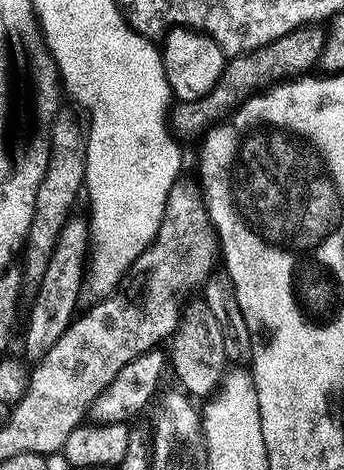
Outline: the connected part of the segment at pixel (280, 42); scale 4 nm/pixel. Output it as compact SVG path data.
M309 25L294 29L253 51L231 56L225 62L224 71L220 75L220 82L216 84L216 88L191 104L193 121L211 125L227 116L248 96L257 94L281 81L307 76L311 72L308 70L319 64L324 53L325 40L326 31L323 26Z

